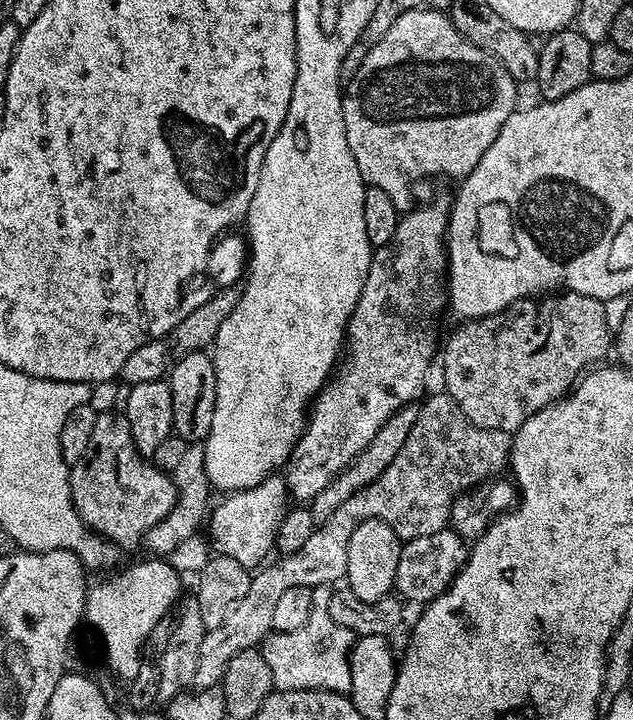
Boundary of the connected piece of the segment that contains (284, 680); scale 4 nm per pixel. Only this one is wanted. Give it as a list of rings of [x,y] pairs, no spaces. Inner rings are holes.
[[[316,590],[312,593],[310,618],[302,630],[293,632],[272,632],[263,641],[262,653],[273,675],[274,689],[318,690],[319,692],[343,692],[350,690],[350,662],[348,655],[356,641],[353,632],[346,626],[338,626],[330,618],[328,603],[332,592]]]

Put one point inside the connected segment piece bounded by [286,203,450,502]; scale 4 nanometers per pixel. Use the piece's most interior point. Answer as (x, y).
(390, 339)

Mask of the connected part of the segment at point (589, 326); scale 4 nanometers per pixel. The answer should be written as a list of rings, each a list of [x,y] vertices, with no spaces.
[[[561,291],[537,300],[519,300],[493,316],[461,323],[461,328],[442,348],[443,387],[448,396],[458,402],[462,414],[466,414],[470,422],[486,430],[514,434],[531,416],[561,399],[585,372],[599,365],[603,361],[600,359],[610,352],[614,332],[610,324],[608,328],[608,312],[604,308],[607,308],[605,301],[595,300],[586,294]]]

